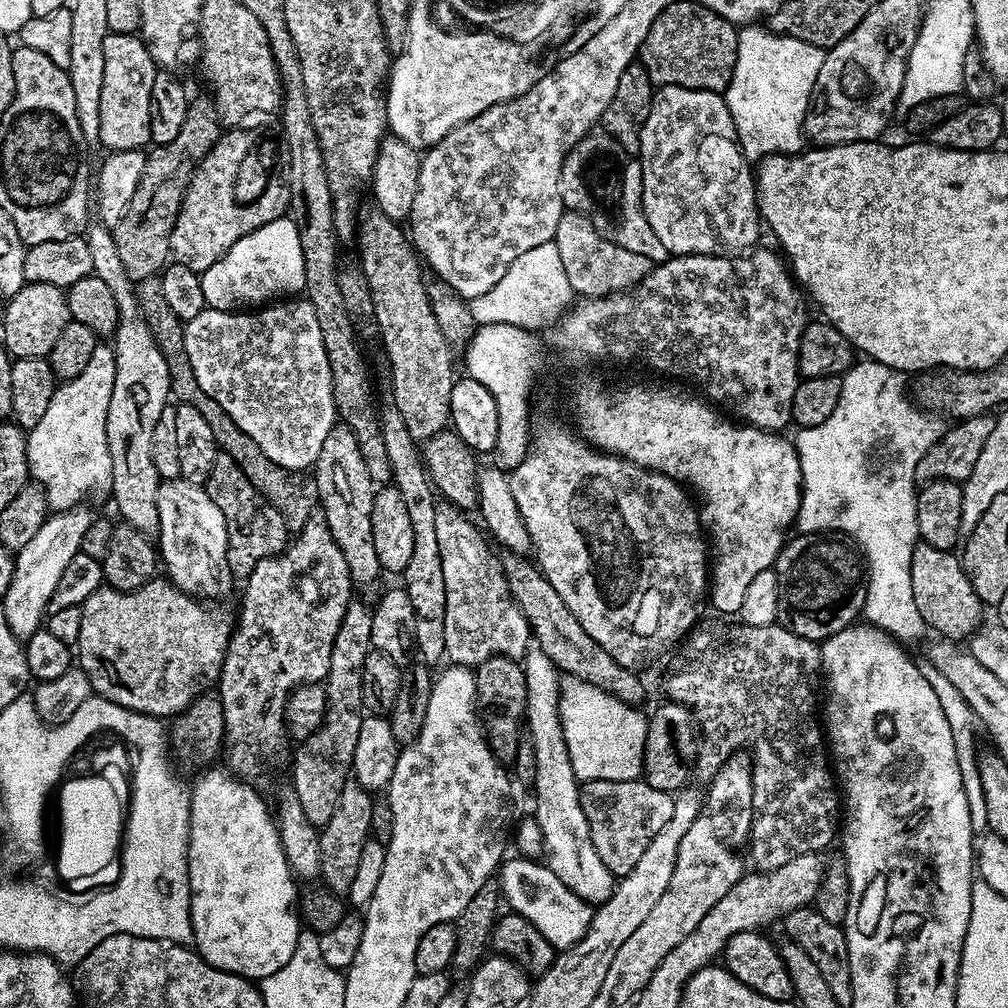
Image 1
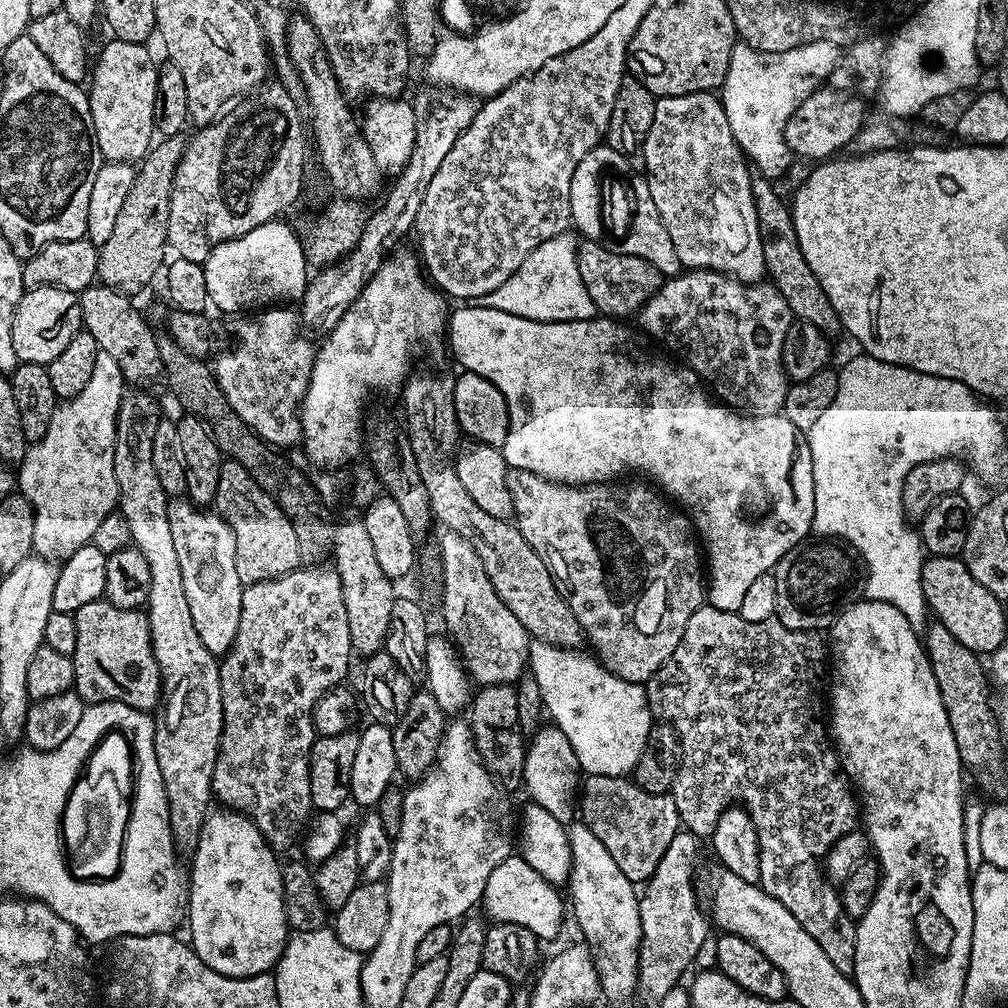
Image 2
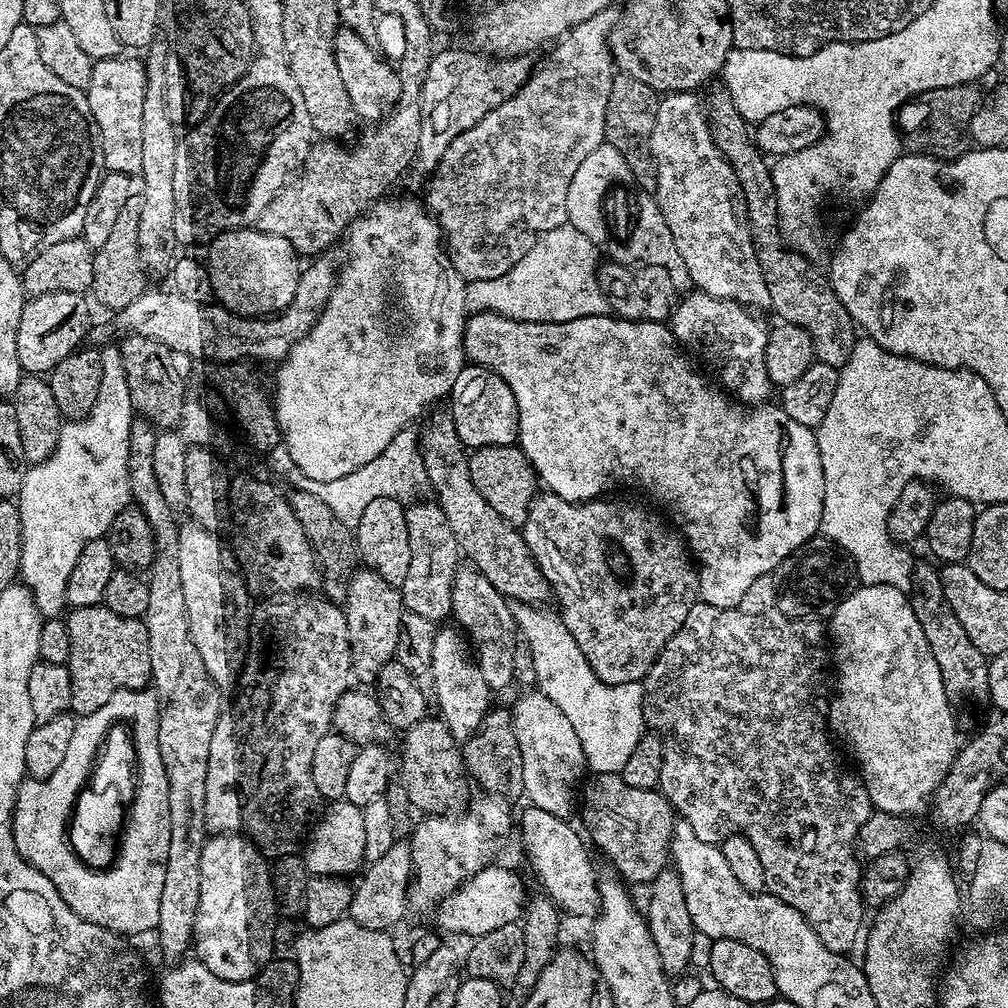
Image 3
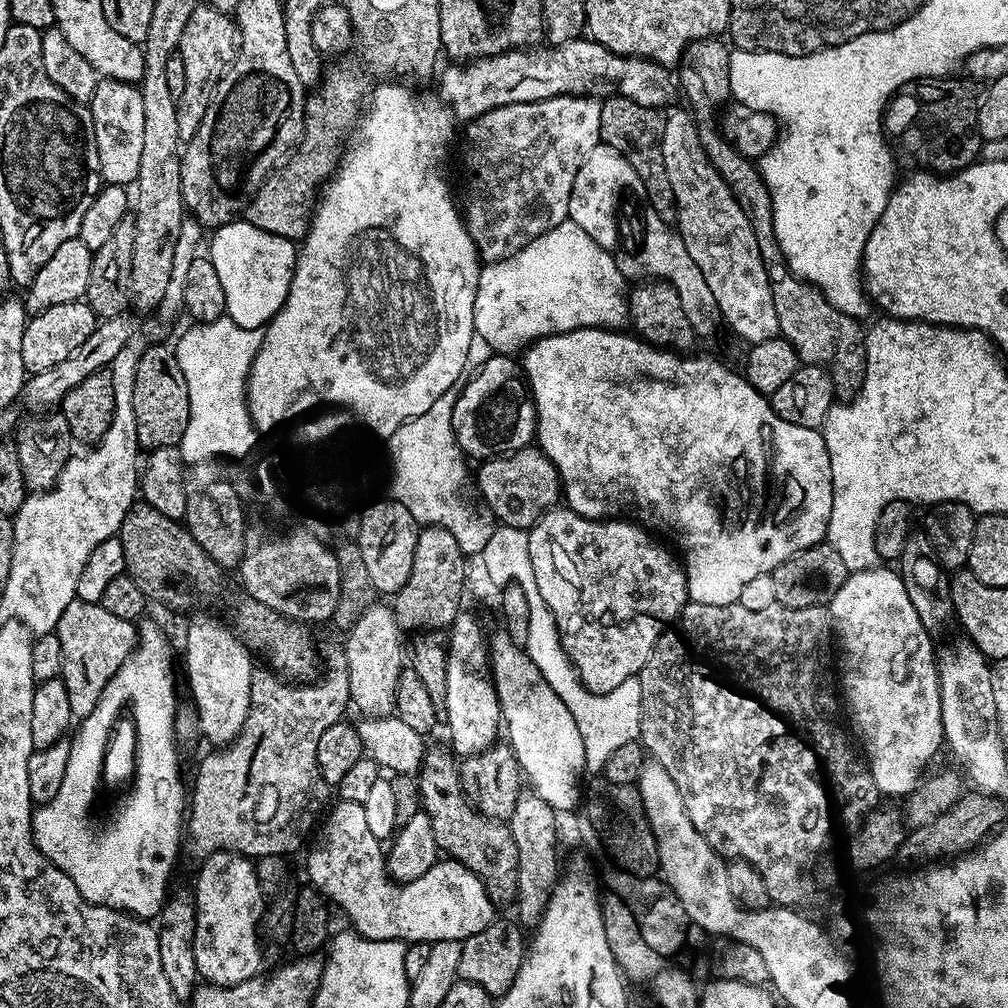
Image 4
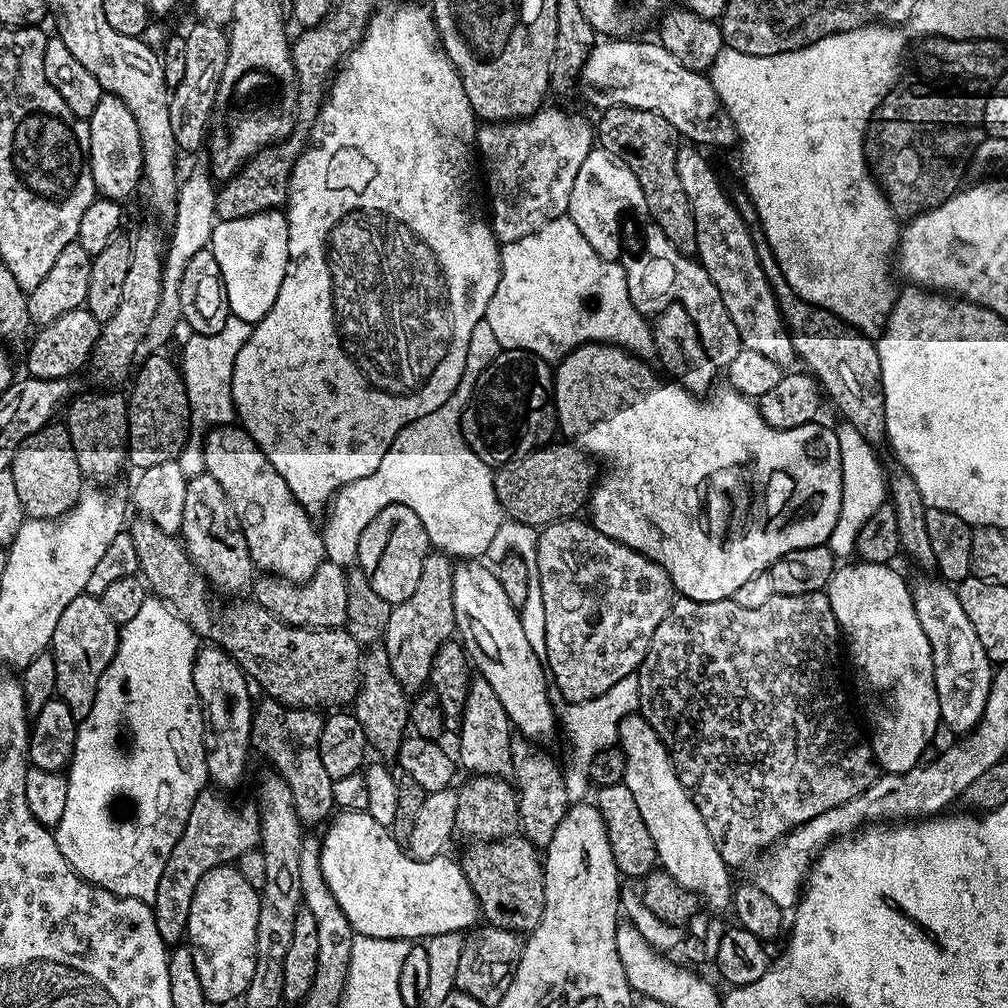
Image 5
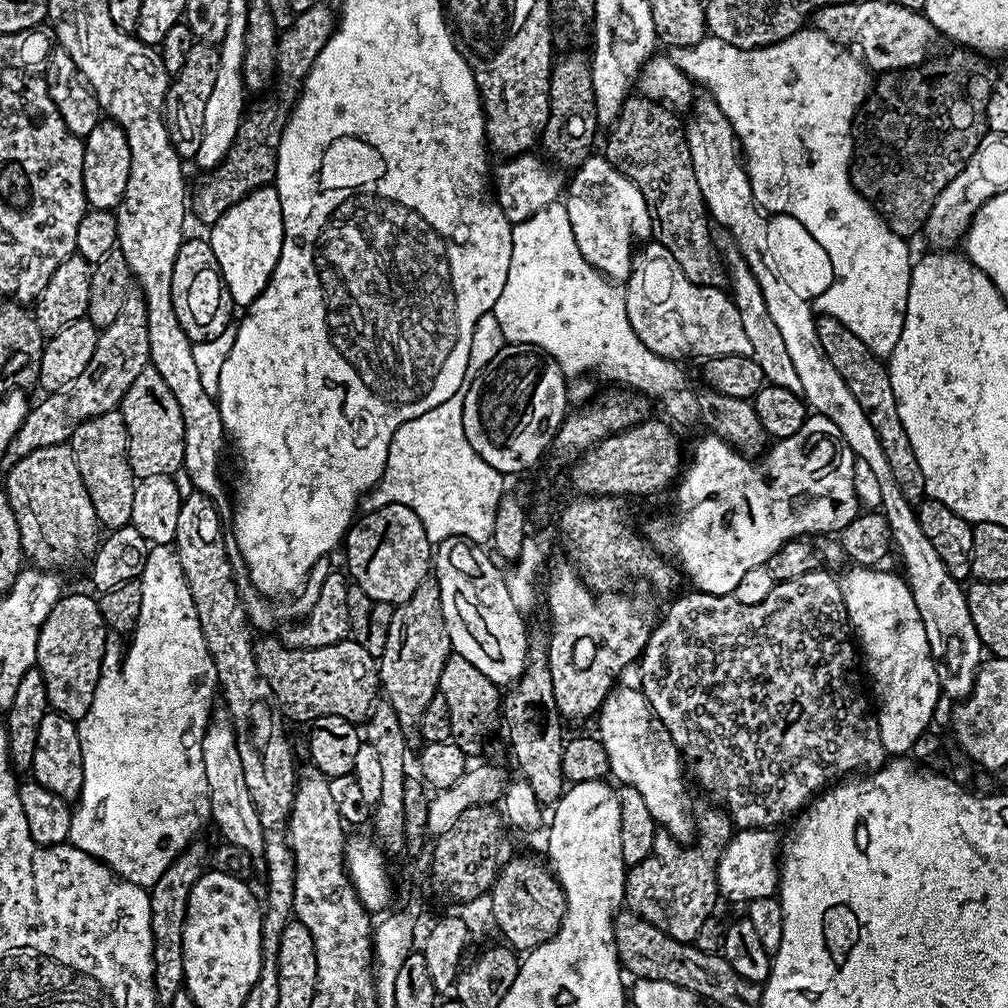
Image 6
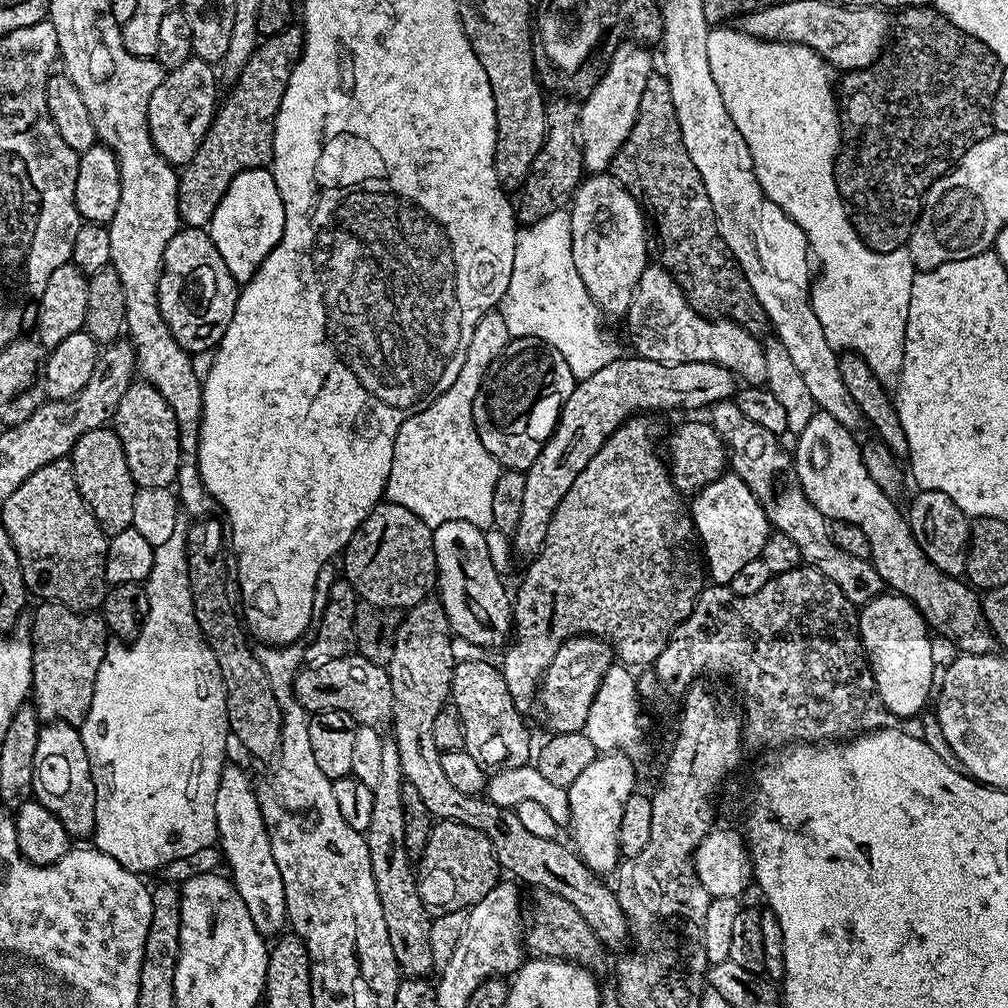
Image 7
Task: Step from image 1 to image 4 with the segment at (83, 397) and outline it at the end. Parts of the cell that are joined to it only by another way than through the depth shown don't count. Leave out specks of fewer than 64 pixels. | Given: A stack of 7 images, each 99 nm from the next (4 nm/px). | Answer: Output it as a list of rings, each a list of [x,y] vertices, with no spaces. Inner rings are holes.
[[[160,324],[143,325],[142,330],[133,334],[133,337],[126,342],[126,346],[119,351],[118,356],[114,358],[110,365],[112,381],[114,382],[114,410],[112,411],[112,421],[106,430],[106,434],[98,441],[95,446],[89,450],[85,456],[73,455],[66,462],[66,466],[62,470],[62,474],[56,480],[54,487],[51,490],[36,490],[33,491],[22,502],[22,506],[16,511],[16,515],[12,520],[12,529],[14,530],[14,546],[12,547],[12,557],[10,558],[10,574],[6,578],[6,586],[2,589],[2,596],[8,604],[12,604],[15,615],[24,624],[27,624],[29,629],[35,630],[37,633],[55,632],[56,624],[62,618],[62,610],[66,610],[66,606],[70,606],[70,602],[76,599],[76,587],[78,586],[78,574],[82,574],[82,566],[86,566],[86,558],[90,558],[90,554],[94,554],[94,548],[106,542],[106,538],[117,535],[120,530],[122,518],[126,518],[126,514],[132,509],[134,501],[138,496],[138,464],[136,468],[136,452],[138,453],[138,445],[136,443],[136,423],[134,422],[134,378],[136,377],[136,367],[140,361],[140,355],[153,344],[163,341],[164,328]]]

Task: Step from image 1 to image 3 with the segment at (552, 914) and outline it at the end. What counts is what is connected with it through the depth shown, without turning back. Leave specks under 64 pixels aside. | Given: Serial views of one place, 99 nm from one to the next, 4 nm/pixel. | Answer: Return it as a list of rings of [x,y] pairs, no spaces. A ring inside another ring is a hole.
[[[489,866],[476,872],[467,880],[464,887],[455,889],[439,901],[440,909],[439,904],[435,909],[435,927],[441,933],[453,932],[456,936],[475,938],[482,934],[490,934],[490,930],[498,926],[517,923],[523,917],[526,893],[524,894],[524,884],[520,881],[519,874],[511,872],[508,868],[496,867]]]

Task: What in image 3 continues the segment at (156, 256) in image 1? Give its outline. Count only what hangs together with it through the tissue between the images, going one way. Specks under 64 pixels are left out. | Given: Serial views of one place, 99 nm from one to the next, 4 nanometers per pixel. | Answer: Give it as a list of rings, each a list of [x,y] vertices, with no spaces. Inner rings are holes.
[[[130,202],[126,206],[122,206],[117,220],[114,221],[114,226],[110,229],[110,235],[106,237],[106,242],[102,242],[102,246],[95,249],[94,278],[90,296],[95,303],[97,300],[102,307],[112,308],[113,313],[120,312],[146,291],[146,284],[144,284],[146,269],[144,263],[140,261],[140,251],[138,250],[139,213],[139,203]]]

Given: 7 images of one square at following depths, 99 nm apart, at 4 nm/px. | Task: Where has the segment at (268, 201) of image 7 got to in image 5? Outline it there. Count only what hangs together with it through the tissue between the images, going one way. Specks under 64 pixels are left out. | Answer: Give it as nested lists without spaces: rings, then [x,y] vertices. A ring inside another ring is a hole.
[[[269,210],[246,218],[221,220],[212,231],[210,245],[218,262],[228,311],[255,326],[274,306],[288,265],[288,217],[283,211]]]

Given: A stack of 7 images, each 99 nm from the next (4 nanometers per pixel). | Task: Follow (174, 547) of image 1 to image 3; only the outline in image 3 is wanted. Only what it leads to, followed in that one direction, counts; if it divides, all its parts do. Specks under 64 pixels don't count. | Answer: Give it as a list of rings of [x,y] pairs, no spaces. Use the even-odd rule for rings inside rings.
[[[195,522],[187,523],[179,525],[174,555],[182,574],[182,594],[186,594],[190,638],[194,638],[202,666],[206,666],[206,674],[210,674],[217,688],[231,689],[244,667],[250,623],[250,593],[233,549],[224,548],[219,540],[221,537],[209,528]]]

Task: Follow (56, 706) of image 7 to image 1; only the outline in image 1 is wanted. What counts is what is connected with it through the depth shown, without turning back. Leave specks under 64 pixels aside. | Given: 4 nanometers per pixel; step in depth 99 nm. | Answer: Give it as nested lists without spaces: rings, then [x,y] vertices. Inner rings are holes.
[[[153,578],[150,582],[146,582],[146,586],[138,586],[136,592],[123,592],[117,588],[107,586],[101,586],[98,590],[94,590],[94,594],[90,594],[90,598],[86,598],[86,602],[80,605],[82,610],[82,634],[78,634],[75,642],[75,647],[78,649],[78,667],[90,678],[93,693],[97,696],[105,696],[110,702],[114,702],[123,708],[129,708],[132,712],[141,712],[144,716],[155,718],[164,718],[162,716],[172,718],[187,710],[192,701],[201,695],[200,679],[203,676],[212,680],[212,682],[219,681],[220,667],[224,665],[224,655],[234,631],[234,620],[231,615],[228,617],[220,608],[214,609],[213,612],[207,612],[200,604],[203,603],[197,597],[188,595],[187,592],[177,588],[167,578]]]

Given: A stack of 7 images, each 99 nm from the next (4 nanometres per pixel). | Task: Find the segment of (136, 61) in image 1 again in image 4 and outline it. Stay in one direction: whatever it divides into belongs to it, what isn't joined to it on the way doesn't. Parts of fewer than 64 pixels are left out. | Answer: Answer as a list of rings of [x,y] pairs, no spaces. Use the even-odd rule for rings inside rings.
[[[101,79],[94,90],[90,107],[101,181],[104,184],[135,185],[138,165],[142,162],[142,126],[146,123],[139,87],[122,80]]]

